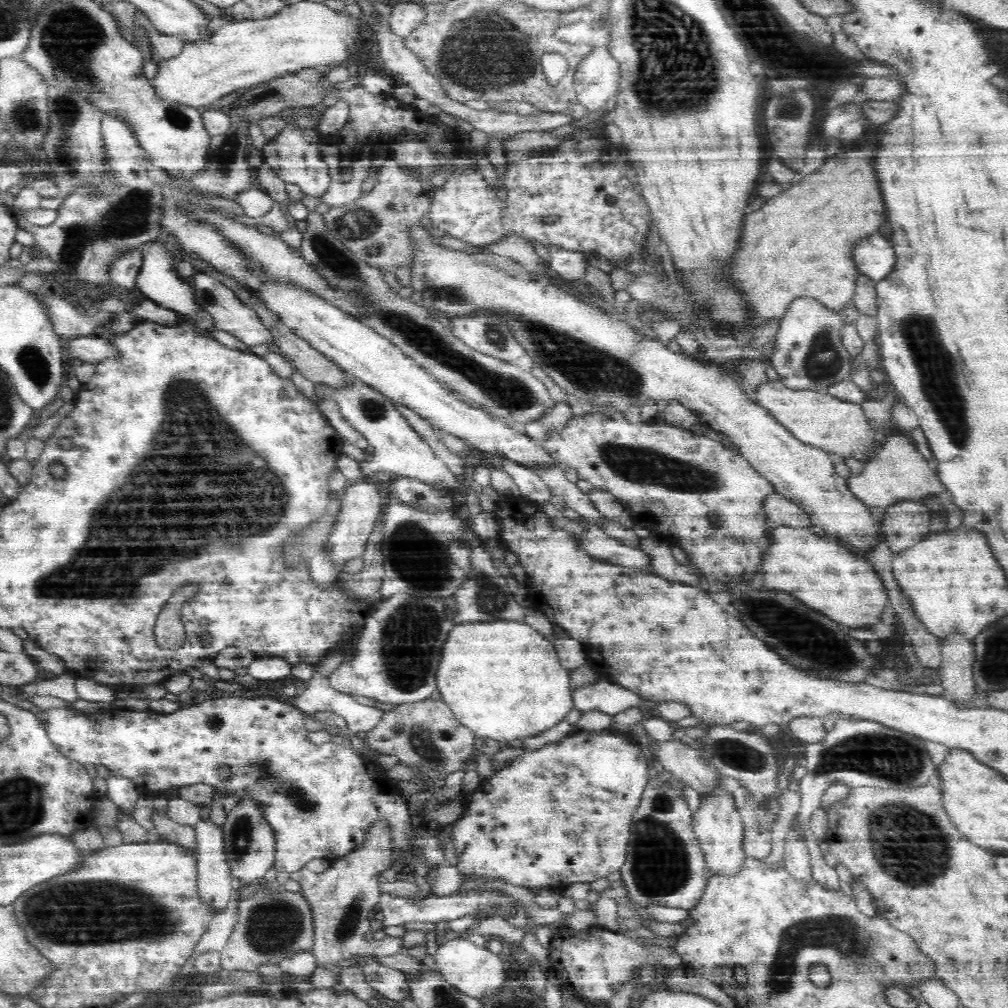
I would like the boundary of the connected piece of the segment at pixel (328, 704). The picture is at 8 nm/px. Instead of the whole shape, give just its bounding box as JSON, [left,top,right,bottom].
[282,673,383,736]

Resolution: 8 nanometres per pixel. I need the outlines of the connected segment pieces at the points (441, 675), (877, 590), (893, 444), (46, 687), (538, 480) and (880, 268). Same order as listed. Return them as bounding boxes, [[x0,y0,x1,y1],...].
[[437,620,572,742],[760,527,891,628],[847,434,946,508],[22,672,78,702],[503,462,552,508],[855,234,899,281]]

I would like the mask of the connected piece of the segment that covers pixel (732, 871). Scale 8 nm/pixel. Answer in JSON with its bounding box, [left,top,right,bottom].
[693,791,748,879]

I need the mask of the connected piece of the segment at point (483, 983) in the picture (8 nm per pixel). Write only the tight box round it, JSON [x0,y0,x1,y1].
[433,938,506,1000]

